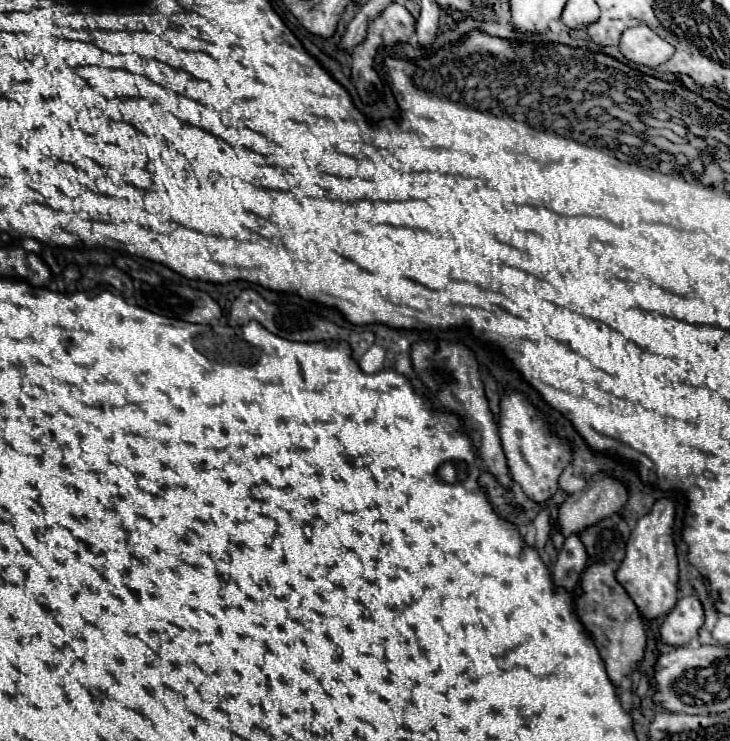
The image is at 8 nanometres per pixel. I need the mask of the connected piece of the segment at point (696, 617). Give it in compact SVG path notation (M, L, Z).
M688 595L688 597L680 597L676 607L666 615L664 623L660 625L660 639L670 645L670 647L684 647L688 645L692 639L698 637L698 629L702 627L704 623L704 611L702 611L702 605L700 601L694 597L694 595Z

